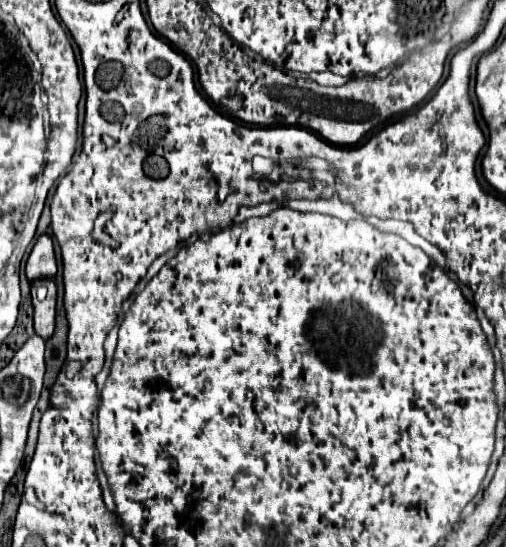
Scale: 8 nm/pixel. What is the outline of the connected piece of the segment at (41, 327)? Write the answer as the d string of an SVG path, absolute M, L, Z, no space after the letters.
M44 279L44 285L48 287L48 297L44 301L38 301L36 297L32 297L32 305L34 305L34 331L40 337L50 339L52 333L54 333L56 285L54 285L54 279Z

